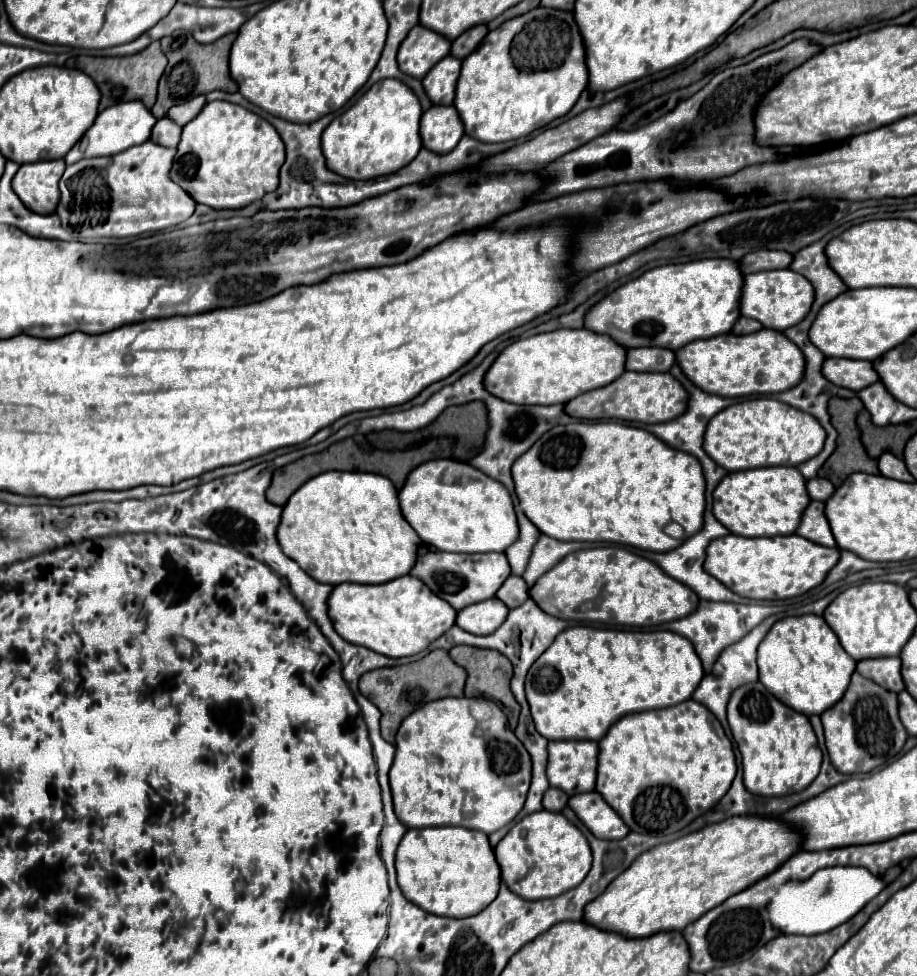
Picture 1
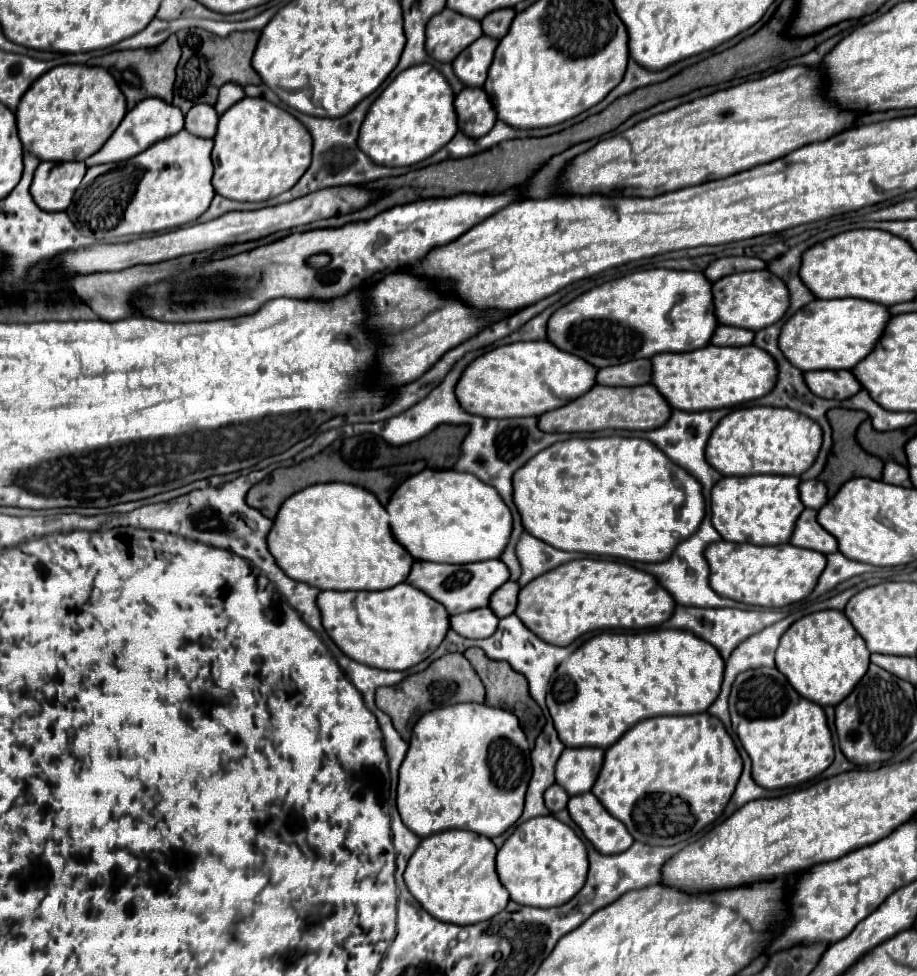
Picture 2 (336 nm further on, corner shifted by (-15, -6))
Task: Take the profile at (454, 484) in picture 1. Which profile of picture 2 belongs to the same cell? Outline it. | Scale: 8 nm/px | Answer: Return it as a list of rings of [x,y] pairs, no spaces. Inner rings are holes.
[[[423,470],[409,476],[391,494],[387,506],[393,538],[415,558],[427,562],[467,564],[499,558],[509,542],[513,518],[501,496],[473,474]]]

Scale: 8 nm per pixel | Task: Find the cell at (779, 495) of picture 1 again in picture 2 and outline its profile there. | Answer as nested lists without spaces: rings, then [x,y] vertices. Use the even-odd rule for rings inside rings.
[[[723,476],[711,488],[711,522],[727,542],[749,542],[759,546],[787,544],[795,520],[803,512],[799,500],[799,478],[795,476]]]

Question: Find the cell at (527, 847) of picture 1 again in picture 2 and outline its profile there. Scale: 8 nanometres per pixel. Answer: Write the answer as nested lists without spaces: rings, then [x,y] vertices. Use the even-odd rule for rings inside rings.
[[[551,814],[519,824],[499,848],[495,864],[497,876],[511,894],[511,900],[537,908],[561,906],[571,900],[583,888],[589,868],[587,850],[581,838]]]

